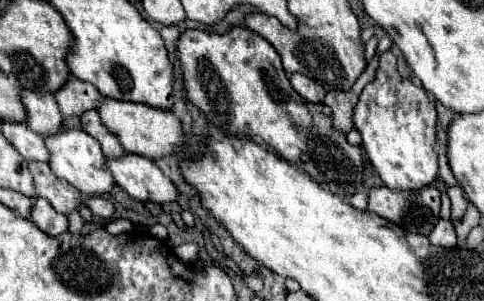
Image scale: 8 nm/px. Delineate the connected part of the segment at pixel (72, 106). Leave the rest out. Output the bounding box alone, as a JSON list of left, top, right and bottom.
[56,76,102,118]

